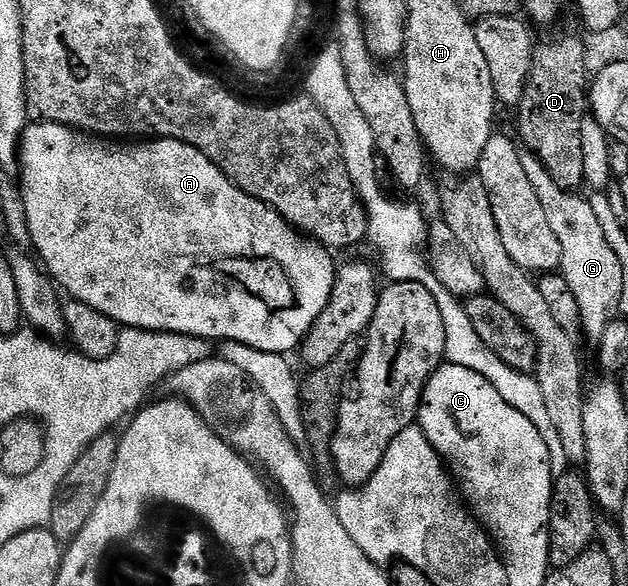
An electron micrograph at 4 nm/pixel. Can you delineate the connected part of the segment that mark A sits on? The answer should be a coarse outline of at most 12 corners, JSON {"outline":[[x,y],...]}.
{"outline":[[22,133],[33,253],[119,327],[286,356],[335,255],[180,140]]}

